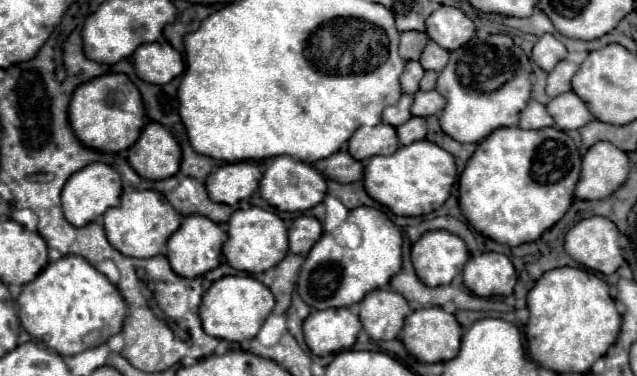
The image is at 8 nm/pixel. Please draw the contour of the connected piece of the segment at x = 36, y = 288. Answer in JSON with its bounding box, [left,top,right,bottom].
[17,255,127,355]

